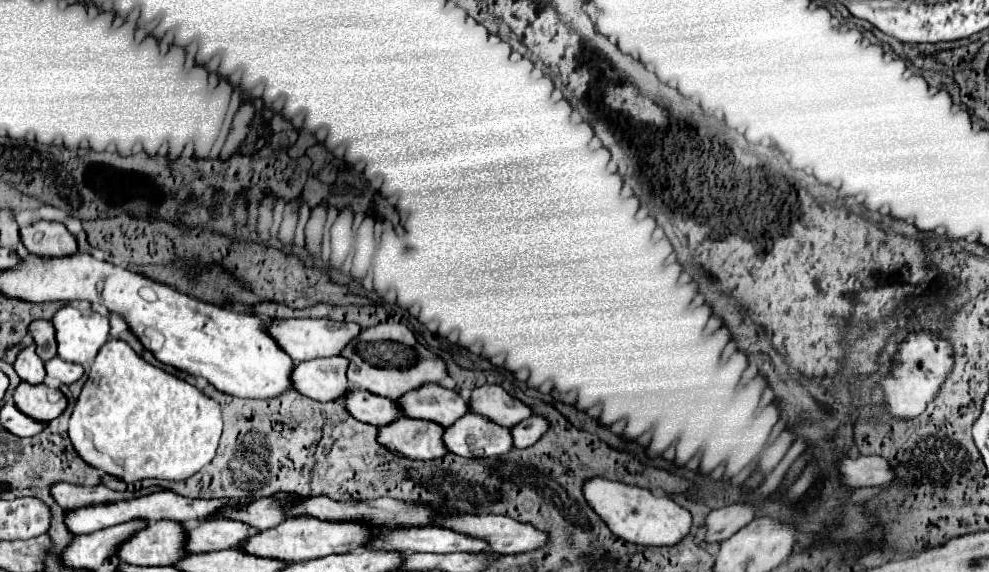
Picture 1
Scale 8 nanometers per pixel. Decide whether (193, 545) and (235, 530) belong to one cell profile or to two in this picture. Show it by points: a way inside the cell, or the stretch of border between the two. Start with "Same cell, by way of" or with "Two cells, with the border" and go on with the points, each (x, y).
Same cell, by way of (208, 530)

